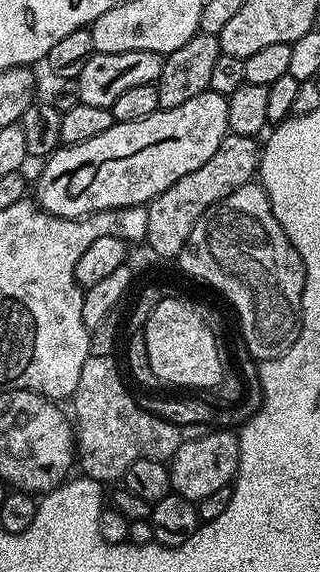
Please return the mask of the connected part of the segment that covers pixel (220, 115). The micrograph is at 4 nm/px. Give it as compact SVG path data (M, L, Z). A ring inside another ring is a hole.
M210 90L191 97L191 101L183 101L183 105L160 108L151 117L143 117L143 121L113 122L107 133L99 133L99 137L91 137L91 141L79 145L61 145L40 164L35 202L48 215L64 219L81 219L94 211L148 205L163 189L171 189L179 177L195 173L199 165L211 161L228 131L227 98Z

